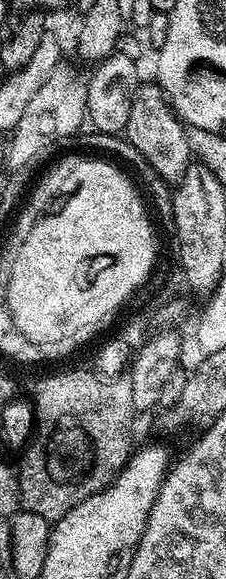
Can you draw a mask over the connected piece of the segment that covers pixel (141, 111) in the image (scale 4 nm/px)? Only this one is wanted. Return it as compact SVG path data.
M144 82L133 97L133 110L129 112L129 125L125 138L131 147L152 167L154 174L164 182L178 185L193 162L187 140L187 127L174 107L171 106L162 86Z

